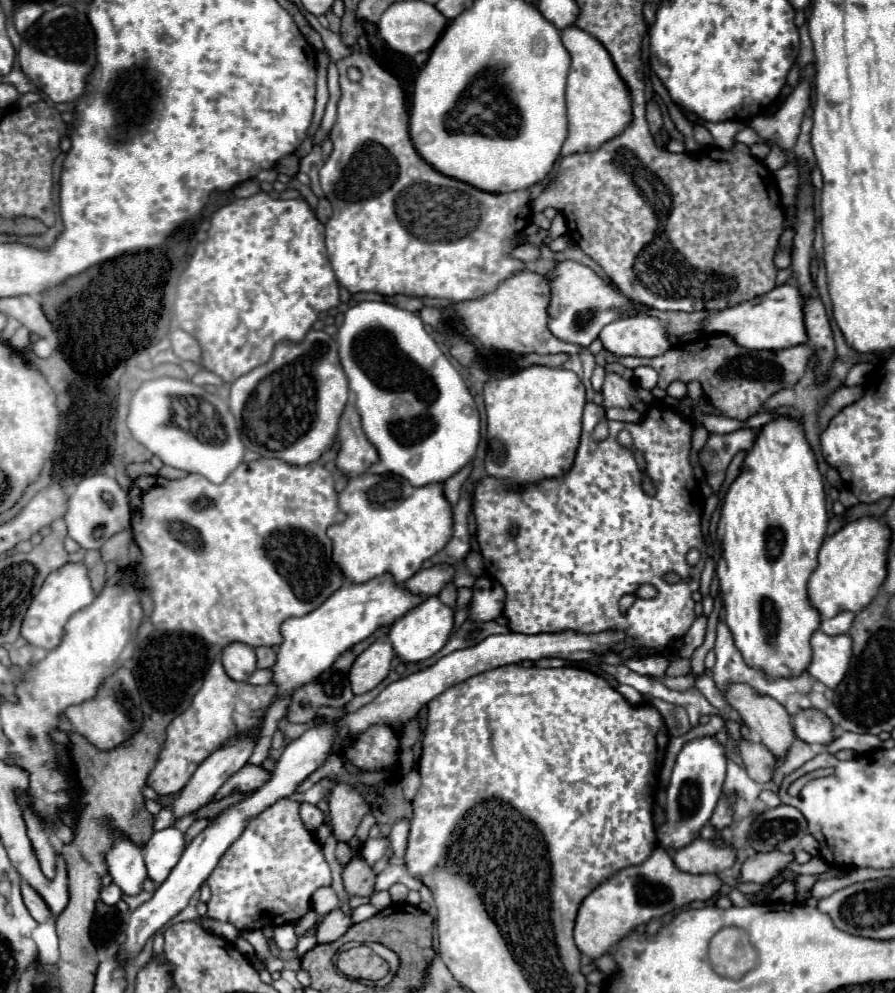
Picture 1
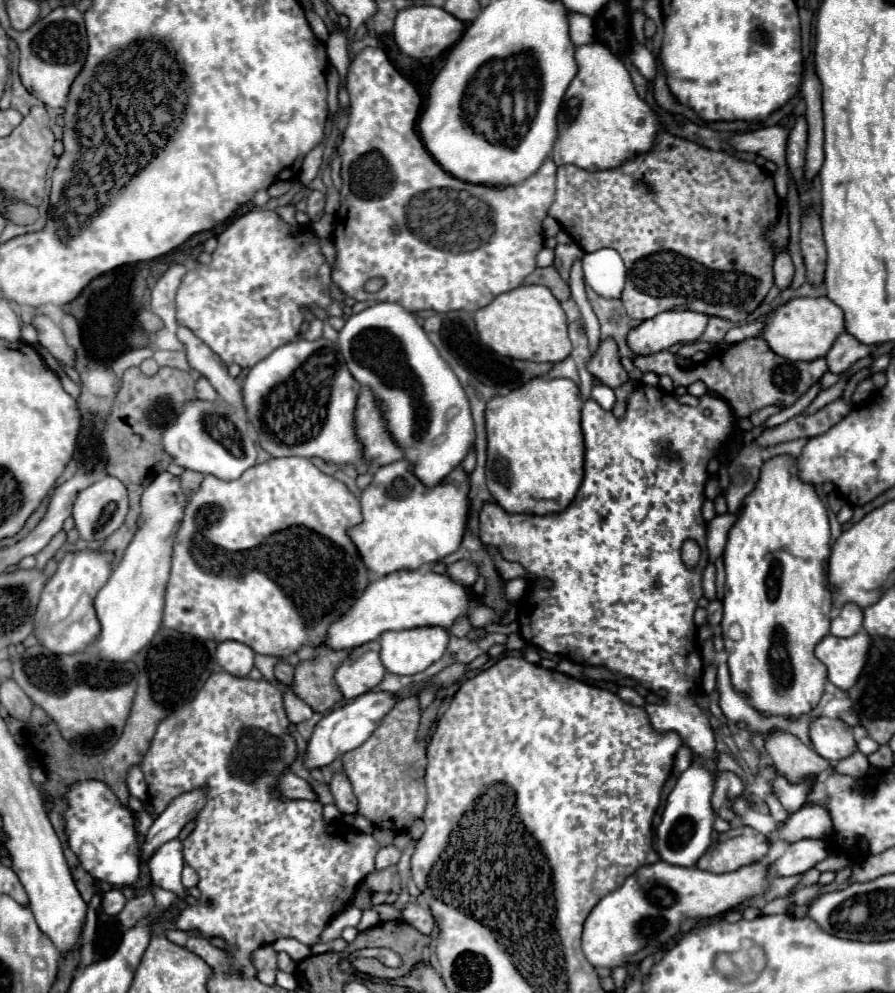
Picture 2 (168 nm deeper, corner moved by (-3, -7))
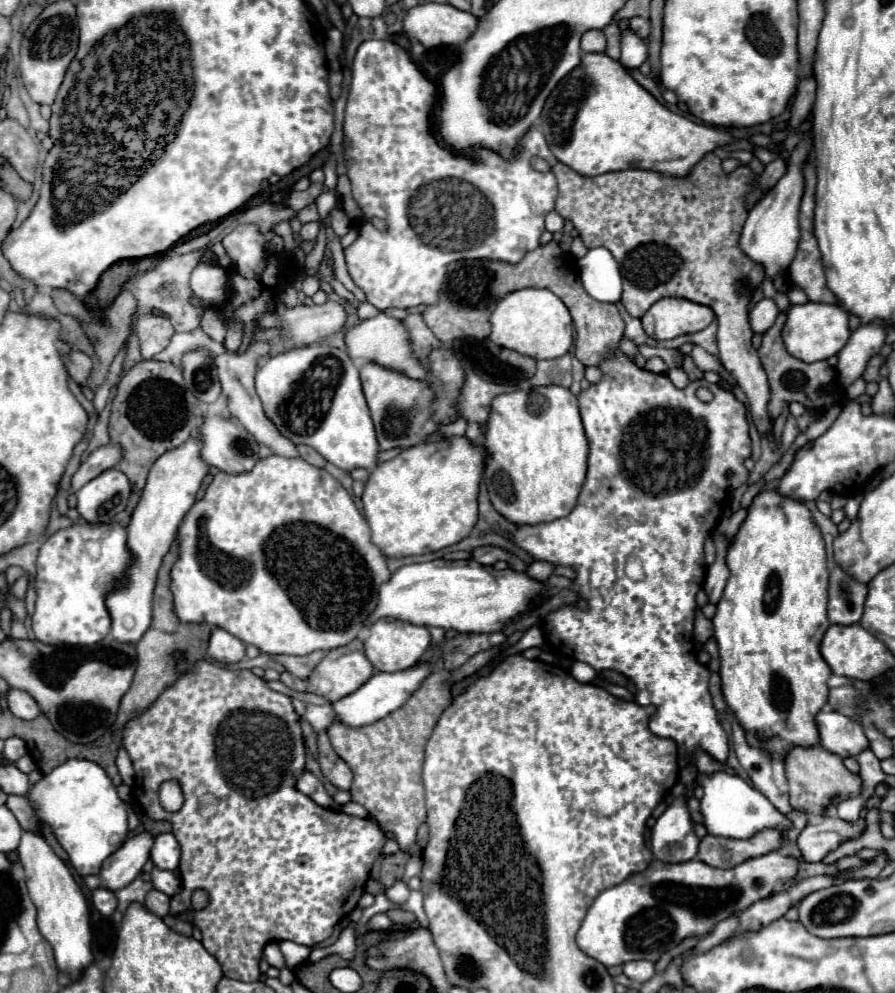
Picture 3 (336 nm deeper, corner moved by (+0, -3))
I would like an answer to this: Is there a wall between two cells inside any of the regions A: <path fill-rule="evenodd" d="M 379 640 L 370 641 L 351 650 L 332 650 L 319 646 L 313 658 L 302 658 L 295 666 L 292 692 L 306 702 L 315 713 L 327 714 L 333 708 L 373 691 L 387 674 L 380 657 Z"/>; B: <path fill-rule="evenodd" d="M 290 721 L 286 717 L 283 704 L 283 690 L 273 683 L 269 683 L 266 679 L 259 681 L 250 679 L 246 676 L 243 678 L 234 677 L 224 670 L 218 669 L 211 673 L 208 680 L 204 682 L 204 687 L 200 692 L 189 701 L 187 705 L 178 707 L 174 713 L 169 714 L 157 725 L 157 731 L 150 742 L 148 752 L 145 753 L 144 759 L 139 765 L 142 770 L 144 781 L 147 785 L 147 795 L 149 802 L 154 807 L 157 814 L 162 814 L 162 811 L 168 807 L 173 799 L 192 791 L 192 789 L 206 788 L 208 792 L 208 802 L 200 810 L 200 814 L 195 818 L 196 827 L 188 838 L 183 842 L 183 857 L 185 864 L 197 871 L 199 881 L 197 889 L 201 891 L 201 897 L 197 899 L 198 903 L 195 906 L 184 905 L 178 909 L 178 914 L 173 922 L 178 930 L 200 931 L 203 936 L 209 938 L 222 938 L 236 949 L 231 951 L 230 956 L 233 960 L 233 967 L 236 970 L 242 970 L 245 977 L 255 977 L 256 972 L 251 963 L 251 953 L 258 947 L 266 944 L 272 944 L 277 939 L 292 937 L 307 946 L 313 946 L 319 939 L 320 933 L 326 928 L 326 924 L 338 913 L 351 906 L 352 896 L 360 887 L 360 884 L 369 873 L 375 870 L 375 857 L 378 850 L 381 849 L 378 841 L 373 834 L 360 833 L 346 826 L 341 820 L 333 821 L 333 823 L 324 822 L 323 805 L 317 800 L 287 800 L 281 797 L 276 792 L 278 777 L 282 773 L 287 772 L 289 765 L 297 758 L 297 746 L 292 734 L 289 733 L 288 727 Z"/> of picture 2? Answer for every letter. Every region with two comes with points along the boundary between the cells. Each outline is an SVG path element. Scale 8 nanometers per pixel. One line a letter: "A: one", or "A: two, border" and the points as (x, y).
A: two, border (349, 650), (348, 658), (333, 675), (339, 691), (346, 700)
B: one

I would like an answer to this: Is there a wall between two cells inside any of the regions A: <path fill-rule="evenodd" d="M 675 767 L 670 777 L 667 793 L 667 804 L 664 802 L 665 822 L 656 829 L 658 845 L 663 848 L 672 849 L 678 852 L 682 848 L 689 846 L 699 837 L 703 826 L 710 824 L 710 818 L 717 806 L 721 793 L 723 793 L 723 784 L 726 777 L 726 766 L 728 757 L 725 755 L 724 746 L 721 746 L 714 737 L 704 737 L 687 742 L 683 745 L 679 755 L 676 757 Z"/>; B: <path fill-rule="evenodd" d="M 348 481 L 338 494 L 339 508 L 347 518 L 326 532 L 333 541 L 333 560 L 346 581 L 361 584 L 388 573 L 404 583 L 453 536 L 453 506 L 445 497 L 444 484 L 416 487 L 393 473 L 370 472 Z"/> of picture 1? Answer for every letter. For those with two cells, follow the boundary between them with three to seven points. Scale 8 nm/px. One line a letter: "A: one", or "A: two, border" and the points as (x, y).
A: one
B: one

